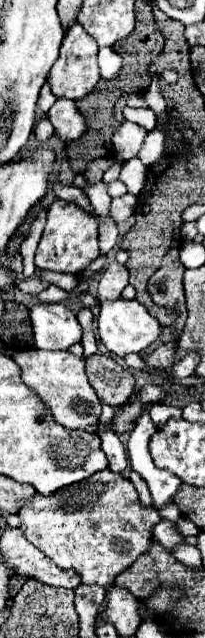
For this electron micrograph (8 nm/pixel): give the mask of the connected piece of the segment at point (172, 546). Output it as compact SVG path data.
M163 519L161 523L157 523L153 527L153 535L169 553L173 553L179 545L185 543L185 537L177 531L177 523L173 523L173 521Z

